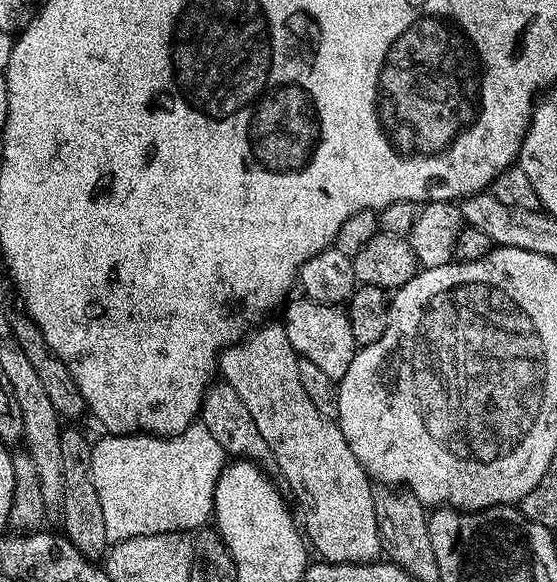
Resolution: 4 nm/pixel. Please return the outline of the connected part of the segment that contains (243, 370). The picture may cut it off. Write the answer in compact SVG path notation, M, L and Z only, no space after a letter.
M263 323L257 326L253 331L247 333L242 340L237 341L235 345L229 345L227 349L222 350L218 358L218 369L220 370L221 380L225 384L231 385L240 395L240 399L244 399L244 403L248 403L248 411L252 411L252 419L256 419L256 427L260 430L260 435L264 435L264 443L268 443L273 464L278 464L278 469L282 472L283 479L290 484L290 489L294 492L295 499L302 504L302 517L300 513L300 521L304 526L305 540L312 546L313 552L315 549L319 553L317 556L321 560L331 561L334 565L348 563L349 561L353 565L363 565L369 561L377 561L383 556L383 552L380 531L376 523L376 507L374 506L374 489L372 488L371 478L366 476L364 467L360 467L356 455L352 455L352 447L348 447L348 439L344 439L337 421L329 421L327 417L321 417L316 411L316 407L312 407L312 399L308 399L308 391L304 391L304 383L300 383L300 367L298 366L300 358L296 350L292 347L292 343L288 343L285 324L270 324Z

